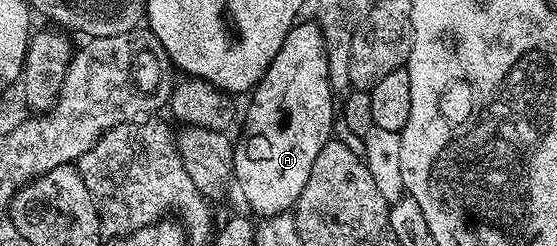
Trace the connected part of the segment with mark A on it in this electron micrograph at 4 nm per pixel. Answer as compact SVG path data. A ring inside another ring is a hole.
M297 22L289 30L277 58L250 93L252 108L243 120L243 133L235 144L234 183L247 204L260 217L291 212L321 146L332 139L331 127L337 124L337 100L327 79L327 51L318 23Z

